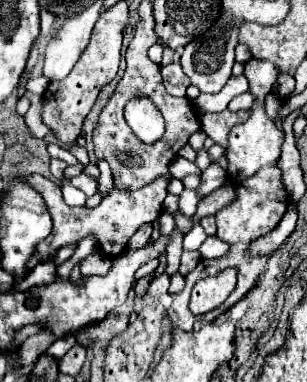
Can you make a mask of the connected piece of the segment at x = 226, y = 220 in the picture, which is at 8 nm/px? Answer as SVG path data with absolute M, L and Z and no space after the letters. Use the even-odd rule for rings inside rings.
M272 163L268 167L262 167L256 175L252 175L250 179L244 179L238 187L236 187L236 199L232 203L228 203L226 207L222 207L218 213L216 213L216 225L218 225L218 237L228 241L232 245L228 257L222 257L222 259L200 259L200 263L196 265L196 269L192 269L188 273L188 279L186 279L186 287L172 295L172 305L168 309L168 317L172 321L174 327L180 327L184 331L190 331L192 325L198 321L214 321L218 315L222 315L224 311L228 311L234 303L238 303L254 285L256 285L256 279L258 279L258 273L260 269L266 265L268 257L266 255L260 255L260 257L250 257L248 255L248 247L254 239L258 237L264 237L266 233L270 233L272 229L276 229L276 225L280 223L282 215L286 213L286 207L288 207L288 193L286 193L286 187L282 183L282 169L278 167L278 163ZM228 267L236 267L238 269L238 289L234 289L234 293L230 293L230 297L216 309L196 317L190 309L188 309L188 301L190 301L190 291L192 287L196 285L196 281L204 279L204 277L212 277L212 275L218 275L222 269L228 269Z

